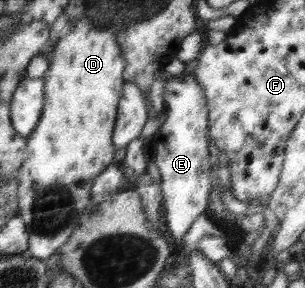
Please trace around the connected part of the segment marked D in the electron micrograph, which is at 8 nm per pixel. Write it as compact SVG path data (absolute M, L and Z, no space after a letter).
M86 17L76 19L74 23L69 23L66 31L56 41L56 47L52 51L52 58L48 59L48 69L44 73L44 108L40 120L32 131L32 134L27 138L26 144L26 158L22 162L22 166L18 171L18 211L19 217L25 223L28 231L28 245L32 258L49 260L56 254L56 252L68 241L68 237L72 235L76 226L79 224L80 214L89 206L91 206L91 186L93 181L100 175L108 165L114 164L114 154L116 148L112 144L112 133L114 133L114 125L116 124L118 103L120 100L122 88L124 88L125 80L123 77L123 70L126 68L126 61L124 60L122 49L116 42L116 32L110 28L105 30L98 30L92 25L92 21Z

